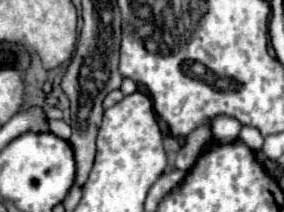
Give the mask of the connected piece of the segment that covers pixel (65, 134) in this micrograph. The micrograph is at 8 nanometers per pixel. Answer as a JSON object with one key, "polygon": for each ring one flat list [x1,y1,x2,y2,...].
{"polygon":[[50,121,50,131,60,139,68,139,72,135,72,129,66,121]]}

